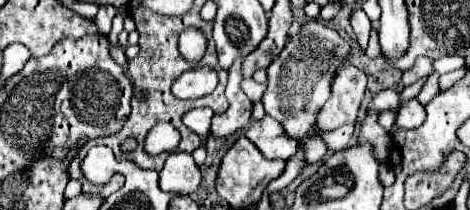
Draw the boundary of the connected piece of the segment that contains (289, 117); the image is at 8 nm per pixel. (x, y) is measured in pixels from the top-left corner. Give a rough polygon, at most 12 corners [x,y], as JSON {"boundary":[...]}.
{"boundary":[[309,21],[267,67],[265,113],[301,141],[351,45]]}

